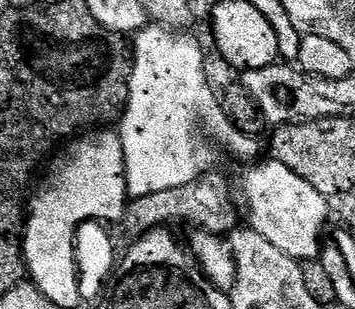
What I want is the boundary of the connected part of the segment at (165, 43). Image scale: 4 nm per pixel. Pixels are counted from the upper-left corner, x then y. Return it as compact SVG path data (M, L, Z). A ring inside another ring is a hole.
M145 26L135 33L128 105L118 124L129 197L186 186L186 182L194 182L202 175L208 160L200 153L200 136L196 133L200 120L205 130L221 140L238 159L248 160L260 152L261 141L242 134L228 120L221 97L217 93L215 96L208 85L204 52L188 34L163 26Z

